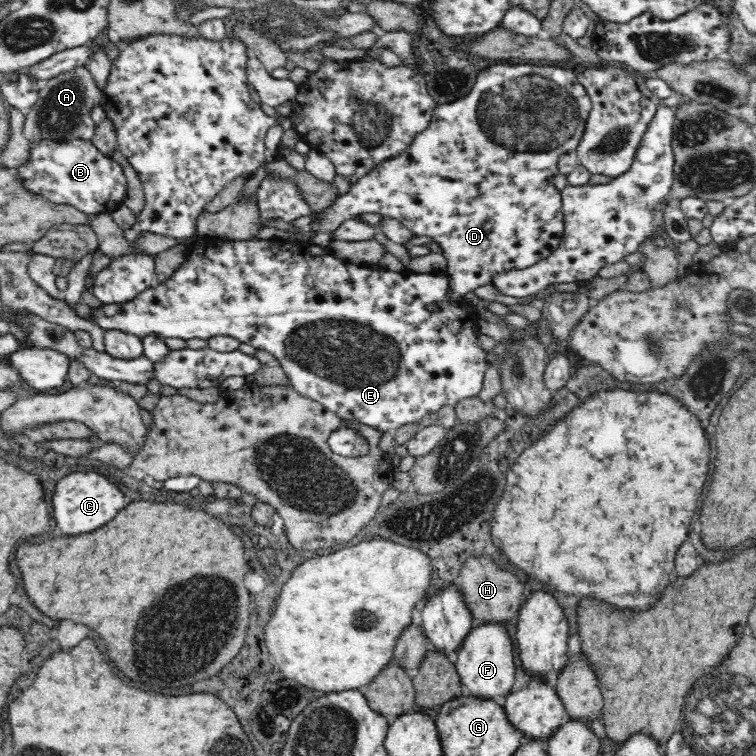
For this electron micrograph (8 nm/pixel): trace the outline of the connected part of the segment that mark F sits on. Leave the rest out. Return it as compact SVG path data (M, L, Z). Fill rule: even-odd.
M497 622L475 623L462 646L456 650L453 658L455 669L461 683L470 691L471 696L494 700L498 696L508 696L514 684L514 646L504 624Z

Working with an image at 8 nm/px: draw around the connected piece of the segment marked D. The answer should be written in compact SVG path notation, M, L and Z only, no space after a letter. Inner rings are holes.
M513 62L505 64L496 64L489 66L486 70L478 72L475 84L471 91L460 98L460 100L450 101L437 105L434 110L434 116L428 126L428 129L414 136L406 152L400 156L394 156L390 160L384 160L374 166L366 176L350 184L350 190L346 194L339 196L327 209L317 211L313 223L308 230L313 234L310 240L310 249L319 250L330 244L332 238L330 234L334 232L344 220L356 215L364 215L365 212L376 212L383 216L389 216L399 220L406 228L410 229L417 236L430 236L434 242L440 246L441 253L446 257L447 268L445 271L448 281L450 281L450 301L463 300L464 295L479 286L490 285L494 275L499 272L512 271L514 269L528 268L534 263L540 262L550 253L558 248L563 235L566 233L564 226L564 215L561 205L561 191L556 189L552 178L558 172L558 159L562 154L575 151L587 124L588 115L592 108L590 95L586 92L582 83L578 80L577 74L570 69L564 69L562 66L537 66L530 62Z

